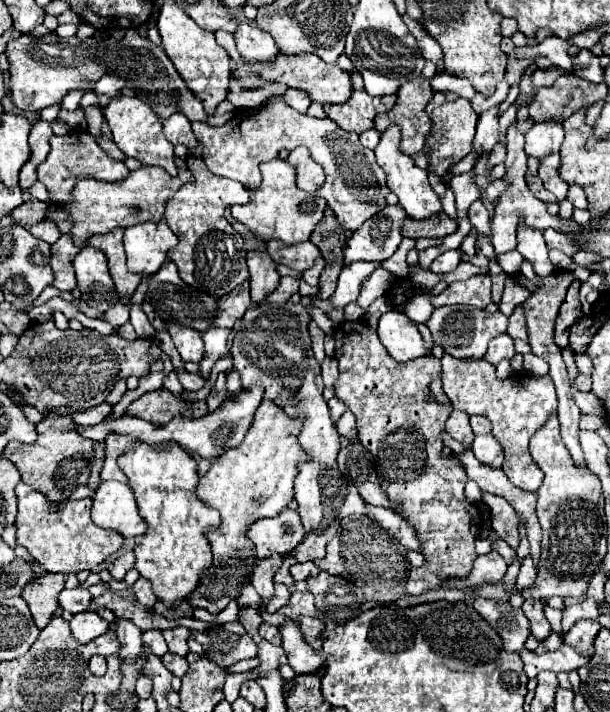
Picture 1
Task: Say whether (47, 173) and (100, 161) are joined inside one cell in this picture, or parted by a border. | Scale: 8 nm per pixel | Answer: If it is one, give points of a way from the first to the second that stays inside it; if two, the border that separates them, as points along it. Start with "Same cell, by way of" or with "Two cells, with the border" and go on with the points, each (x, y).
Same cell, by way of (59, 164)

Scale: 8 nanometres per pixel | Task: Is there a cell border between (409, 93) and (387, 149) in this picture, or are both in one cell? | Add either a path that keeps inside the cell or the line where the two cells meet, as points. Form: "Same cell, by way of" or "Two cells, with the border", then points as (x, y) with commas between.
Two cells, with the border (381, 133), (388, 126), (397, 124), (401, 130), (400, 148), (404, 154), (412, 157)

